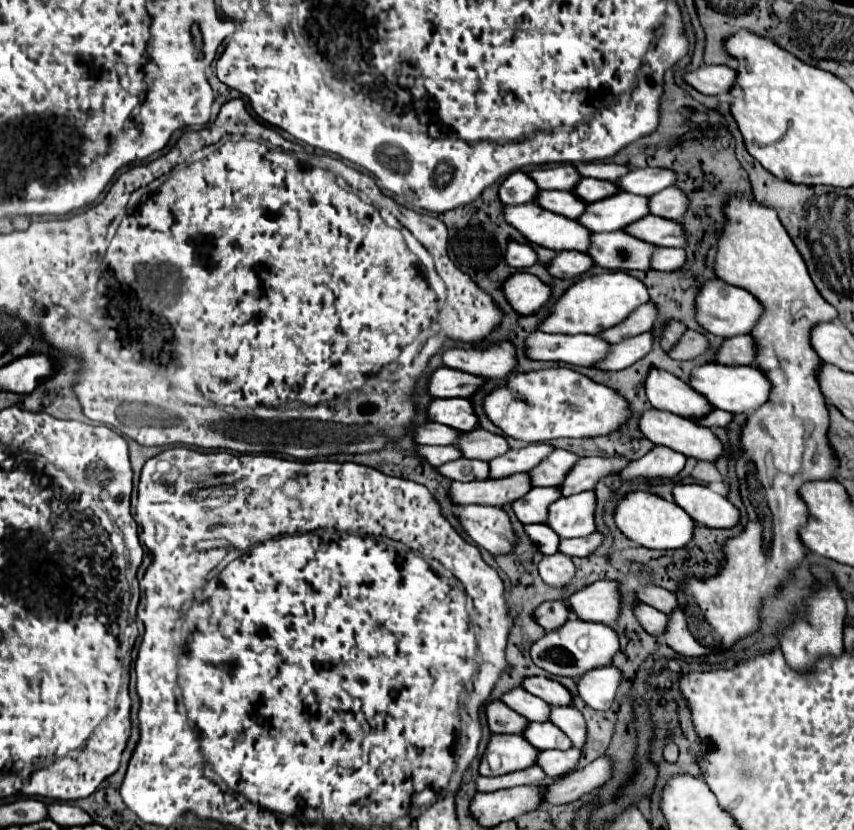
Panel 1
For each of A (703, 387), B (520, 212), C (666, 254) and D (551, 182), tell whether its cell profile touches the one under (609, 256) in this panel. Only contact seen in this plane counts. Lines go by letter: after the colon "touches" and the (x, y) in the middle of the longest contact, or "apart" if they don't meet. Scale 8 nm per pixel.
A: apart
B: touches (587, 242)
C: touches (650, 257)
D: apart

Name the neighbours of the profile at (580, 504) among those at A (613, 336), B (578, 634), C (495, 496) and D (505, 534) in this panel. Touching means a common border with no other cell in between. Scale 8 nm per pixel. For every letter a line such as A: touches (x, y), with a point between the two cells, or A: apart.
A: apart
B: apart
C: apart
D: apart

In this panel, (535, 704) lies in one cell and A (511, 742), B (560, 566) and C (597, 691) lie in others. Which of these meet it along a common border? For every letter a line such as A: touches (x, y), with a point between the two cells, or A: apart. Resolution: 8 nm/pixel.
A: apart
B: apart
C: apart

